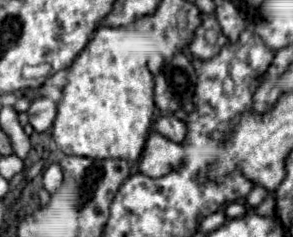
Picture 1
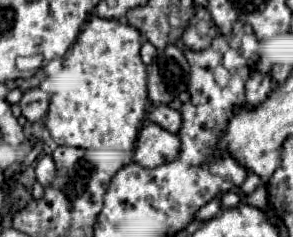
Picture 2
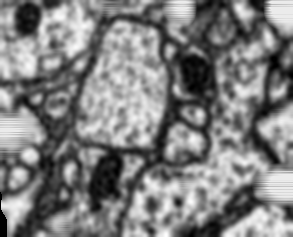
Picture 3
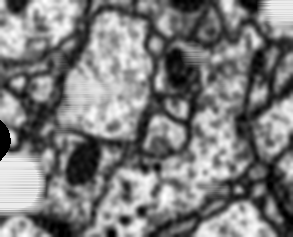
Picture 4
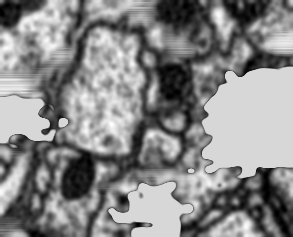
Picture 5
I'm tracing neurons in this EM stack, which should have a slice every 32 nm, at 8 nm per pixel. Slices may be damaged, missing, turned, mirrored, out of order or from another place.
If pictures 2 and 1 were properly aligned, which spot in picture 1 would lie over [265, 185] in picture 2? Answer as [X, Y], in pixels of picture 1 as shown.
[271, 196]

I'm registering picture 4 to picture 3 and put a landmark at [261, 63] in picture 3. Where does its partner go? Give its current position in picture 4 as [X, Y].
[245, 59]

